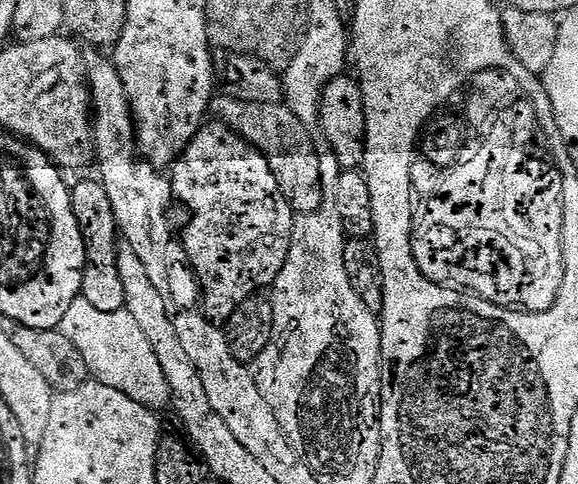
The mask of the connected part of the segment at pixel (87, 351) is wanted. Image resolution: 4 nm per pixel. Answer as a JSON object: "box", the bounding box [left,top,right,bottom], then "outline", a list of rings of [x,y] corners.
{"box":[60,298,172,410],"outline":[[[79,298],[72,302],[72,306],[68,306],[68,314],[64,314],[60,330],[84,354],[91,373],[101,383],[128,394],[128,398],[140,402],[146,408],[161,410],[169,402],[172,389],[164,366],[148,334],[144,334],[140,322],[136,322],[136,318],[129,310],[120,312],[96,310],[92,302]]]}

